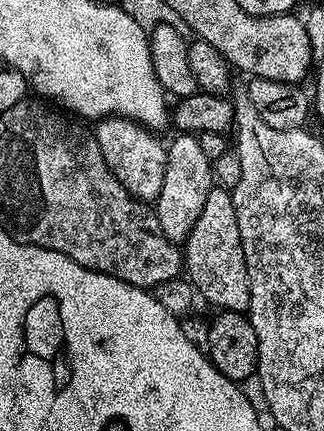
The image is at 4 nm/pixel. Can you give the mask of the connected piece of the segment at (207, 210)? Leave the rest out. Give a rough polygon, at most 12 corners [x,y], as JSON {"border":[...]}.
{"border":[[227,189],[183,243],[187,277],[220,310],[247,311],[250,280]]}

